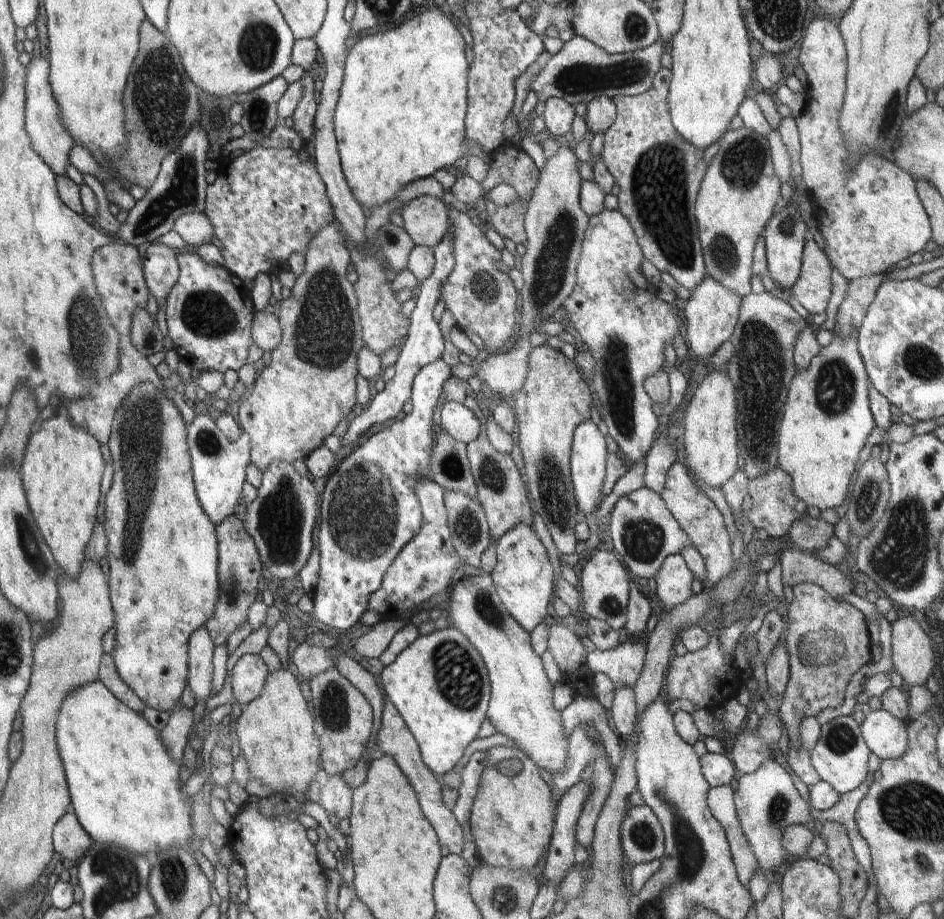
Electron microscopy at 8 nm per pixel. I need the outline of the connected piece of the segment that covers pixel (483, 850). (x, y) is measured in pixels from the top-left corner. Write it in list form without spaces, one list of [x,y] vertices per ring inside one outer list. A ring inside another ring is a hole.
[[[502,745],[486,752],[487,765],[469,818],[477,853],[480,860],[490,866],[530,872],[546,854],[551,841],[557,813],[551,788],[542,779],[537,764],[520,749]],[[510,760],[520,760],[520,772],[514,776],[502,775],[498,764]]]

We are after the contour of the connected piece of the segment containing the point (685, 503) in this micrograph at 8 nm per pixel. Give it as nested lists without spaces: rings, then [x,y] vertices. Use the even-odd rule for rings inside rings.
[[[678,461],[672,463],[666,473],[664,488],[659,495],[679,522],[679,527],[690,537],[692,546],[702,555],[707,570],[707,580],[702,583],[703,586],[711,587],[730,574],[737,562],[734,563],[732,559],[731,542],[722,513],[706,493],[698,488],[684,464]]]

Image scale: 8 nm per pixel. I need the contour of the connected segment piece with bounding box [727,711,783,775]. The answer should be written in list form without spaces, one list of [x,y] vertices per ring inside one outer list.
[[[768,711],[759,718],[759,728],[749,731],[746,729],[729,744],[727,755],[738,774],[753,773],[768,759],[774,759],[773,747],[782,736],[783,722],[779,715]]]

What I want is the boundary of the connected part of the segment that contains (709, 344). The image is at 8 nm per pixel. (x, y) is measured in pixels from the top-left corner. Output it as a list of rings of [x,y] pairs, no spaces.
[[[705,276],[700,286],[691,292],[682,313],[684,320],[686,320],[688,346],[698,362],[708,365],[709,358],[720,348],[720,345],[730,341],[734,327],[738,322],[741,298],[724,288],[711,276]]]

